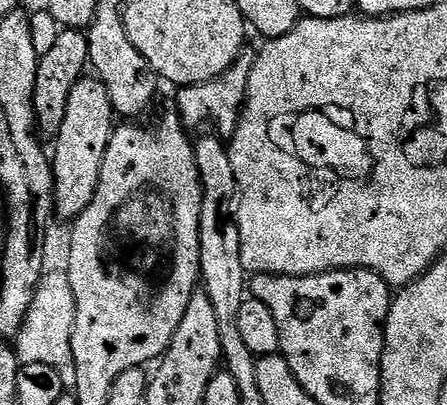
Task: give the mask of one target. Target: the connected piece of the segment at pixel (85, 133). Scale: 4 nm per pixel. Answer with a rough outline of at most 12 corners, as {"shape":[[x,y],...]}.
{"shape":[[74,84],[50,154],[55,213],[96,195],[114,129],[106,88]]}

